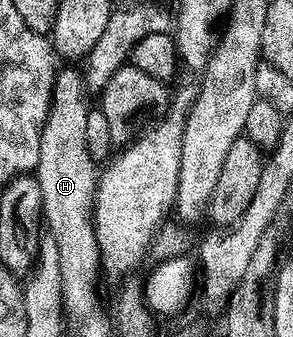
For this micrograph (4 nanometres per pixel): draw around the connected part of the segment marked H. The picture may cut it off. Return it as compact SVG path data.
M64 65L68 67L60 67L57 70L55 78L52 81L52 104L48 110L48 116L44 122L44 128L42 129L42 145L38 149L38 165L35 169L35 176L37 181L40 182L40 188L42 189L42 205L44 206L44 218L46 222L47 232L50 234L51 239L58 245L58 257L60 258L60 279L64 282L64 302L70 308L73 307L76 311L84 311L88 307L88 302L92 299L92 286L96 283L96 274L101 274L102 268L100 266L100 246L96 240L96 226L92 224L92 206L96 200L96 180L98 178L98 163L92 159L89 150L86 147L86 119L87 113L90 108L89 92L86 90L86 84L84 82L84 76L79 70L75 71L75 66Z

